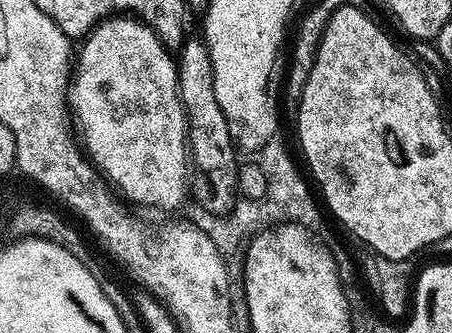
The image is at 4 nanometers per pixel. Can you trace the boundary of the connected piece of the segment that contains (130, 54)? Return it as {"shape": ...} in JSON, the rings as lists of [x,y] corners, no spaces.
{"shape":[[[137,17],[103,19],[84,36],[81,45],[67,87],[67,106],[79,132],[84,154],[93,167],[131,202],[141,207],[175,210],[185,195],[187,199],[187,188],[191,183],[191,152],[189,123],[185,120],[185,106],[177,88],[177,65],[170,48]]]}

